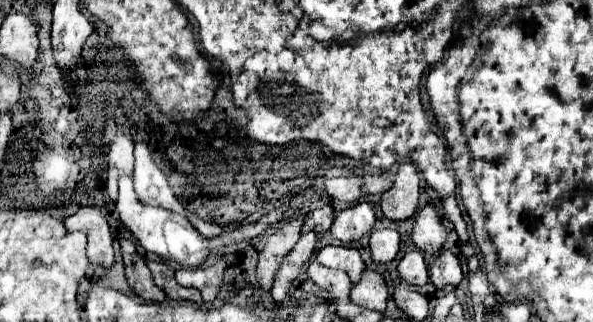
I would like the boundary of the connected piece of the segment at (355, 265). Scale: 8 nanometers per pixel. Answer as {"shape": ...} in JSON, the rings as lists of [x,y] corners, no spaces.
{"shape":[[[328,245],[328,247],[318,251],[316,261],[324,267],[346,271],[350,275],[352,283],[358,283],[362,271],[366,269],[366,265],[360,257],[360,251],[352,249],[352,247],[332,247],[332,245]]]}

